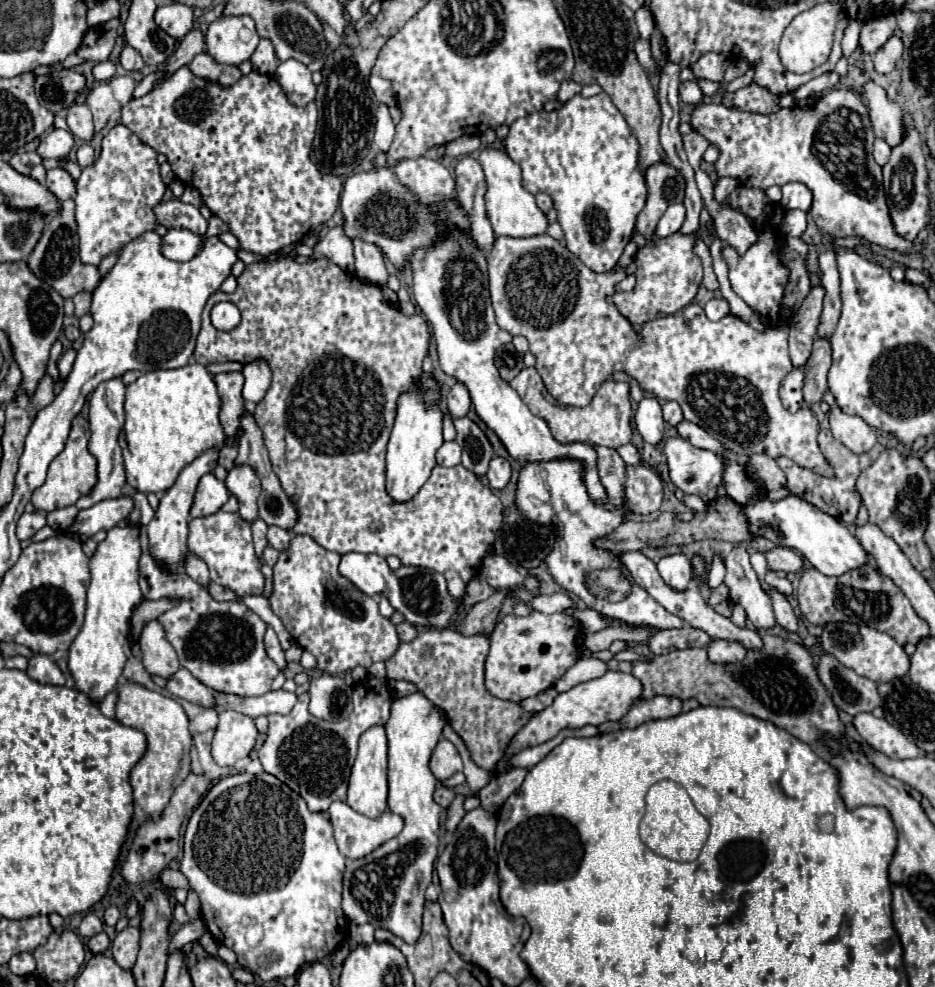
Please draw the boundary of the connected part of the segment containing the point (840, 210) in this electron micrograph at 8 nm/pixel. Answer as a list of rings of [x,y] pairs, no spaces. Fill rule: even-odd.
[[[834,89],[830,93],[824,93],[822,99],[818,99],[814,105],[794,105],[790,109],[780,109],[772,115],[728,109],[716,103],[700,103],[694,107],[692,127],[710,143],[718,145],[720,157],[716,161],[716,171],[720,177],[736,177],[740,183],[758,189],[768,189],[770,185],[788,181],[804,183],[814,193],[812,219],[820,231],[832,237],[864,237],[870,243],[898,251],[902,255],[910,255],[914,251],[914,241],[904,239],[894,229],[886,203],[886,193],[882,187],[882,167],[872,157],[874,131],[868,119],[868,109],[864,107],[858,93],[850,89]]]

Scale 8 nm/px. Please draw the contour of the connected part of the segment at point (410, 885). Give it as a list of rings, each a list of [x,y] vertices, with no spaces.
[[[414,691],[404,697],[396,697],[390,707],[390,719],[386,723],[388,735],[388,809],[404,817],[406,825],[402,833],[376,851],[366,855],[364,859],[354,859],[346,863],[344,869],[344,895],[342,909],[346,917],[358,925],[372,923],[374,927],[384,927],[402,937],[406,943],[414,943],[422,931],[422,907],[424,907],[424,891],[430,885],[434,864],[438,858],[440,805],[434,801],[436,779],[428,769],[430,755],[442,735],[446,719],[436,709],[436,705],[420,691]]]

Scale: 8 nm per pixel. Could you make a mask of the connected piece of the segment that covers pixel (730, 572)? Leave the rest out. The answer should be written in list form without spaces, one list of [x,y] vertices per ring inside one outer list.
[[[744,547],[732,549],[732,553],[724,559],[724,565],[726,565],[724,585],[730,589],[728,599],[746,609],[750,623],[758,631],[774,627],[776,617],[772,611],[772,601],[764,593],[756,573],[748,561],[748,551]]]

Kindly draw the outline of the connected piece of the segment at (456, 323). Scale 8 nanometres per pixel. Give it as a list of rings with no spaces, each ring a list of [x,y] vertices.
[[[452,233],[448,241],[442,241],[432,251],[416,251],[410,263],[414,271],[414,299],[428,323],[432,325],[432,333],[438,347],[440,367],[446,375],[464,383],[476,415],[492,429],[498,439],[504,443],[510,457],[518,463],[546,463],[554,459],[576,459],[584,463],[584,485],[588,497],[604,507],[614,509],[610,503],[606,489],[598,477],[598,453],[592,445],[586,443],[560,443],[552,437],[544,419],[530,413],[530,409],[522,403],[518,393],[500,379],[498,369],[494,367],[494,353],[500,345],[510,343],[512,335],[502,331],[496,325],[494,309],[488,293],[488,271],[486,257],[464,233]]]

